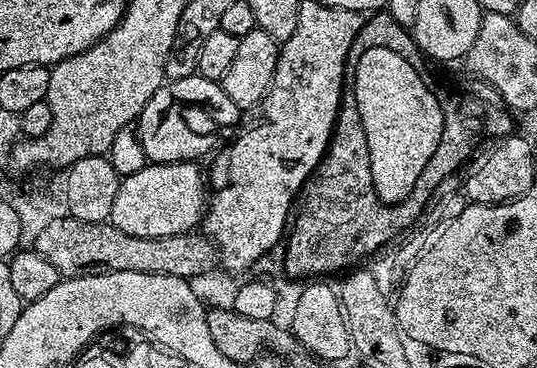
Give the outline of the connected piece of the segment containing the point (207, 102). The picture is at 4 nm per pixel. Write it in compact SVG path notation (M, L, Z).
M196 73L164 82L163 86L157 89L157 93L149 97L149 105L145 105L145 109L140 113L137 130L141 149L145 149L148 163L189 163L199 161L202 155L210 156L220 144L230 140L240 119L241 108L233 105L233 101L229 101L222 82L206 79Z

